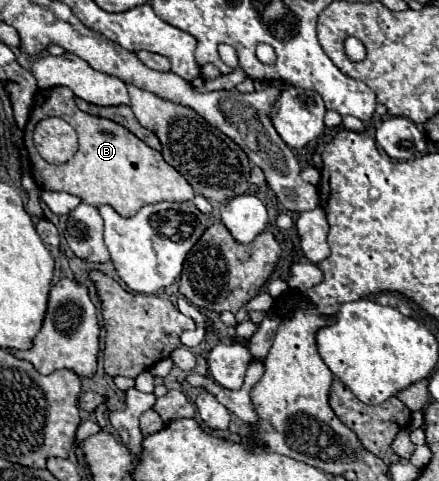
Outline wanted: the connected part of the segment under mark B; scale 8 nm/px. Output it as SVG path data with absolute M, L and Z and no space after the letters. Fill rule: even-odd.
M56 86L36 92L32 112L24 128L24 146L30 160L30 176L36 186L42 188L44 184L44 190L62 190L80 196L90 206L110 204L124 218L134 216L146 204L156 204L162 200L188 202L194 198L192 186L184 180L180 172L164 162L160 152L146 146L124 126L78 110L70 88ZM44 116L62 116L78 132L78 154L72 160L64 164L50 164L44 158L36 156L32 132L36 122Z

